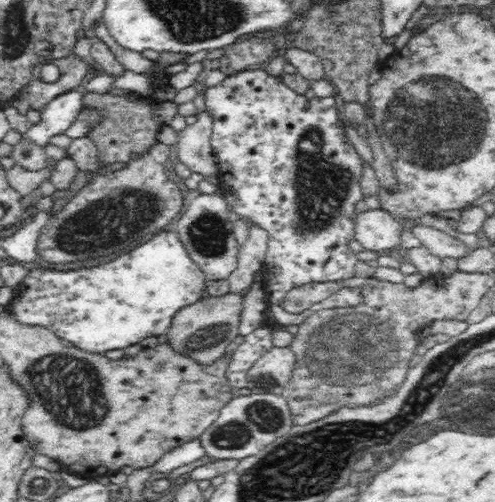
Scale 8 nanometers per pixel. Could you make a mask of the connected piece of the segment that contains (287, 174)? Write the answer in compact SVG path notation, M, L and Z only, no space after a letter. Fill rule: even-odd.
M255 69L249 71L241 70L237 74L227 77L225 81L218 86L208 88L205 91L205 98L207 110L214 112L215 116L211 144L214 154L216 155L219 176L223 178L224 182L227 183L227 186L230 186L229 196L232 203L232 208L230 209L231 214L233 214L235 218L251 219L263 228L263 230L266 230L270 236L267 256L265 256L265 262L259 273L259 280L263 287L264 300L267 305L264 312L266 321L264 320L259 328L255 328L253 332L244 336L243 342L241 342L241 344L233 350L230 356L228 356L228 363L226 364L226 383L229 385L230 394L232 394L233 397L238 397L239 392L241 392L243 388L249 387L247 376L249 376L249 370L253 368L253 364L255 364L263 354L275 347L275 334L272 334L271 332L276 330L289 330L289 326L300 325L304 319L304 315L296 316L295 314L289 314L282 307L282 298L285 296L285 293L303 285L318 285L355 278L357 264L359 264L361 260L359 260L359 254L351 248L351 244L353 244L356 239L355 220L357 220L357 204L359 204L361 200L364 200L361 182L363 180L363 174L365 174L365 162L357 153L353 142L349 140L349 136L347 136L348 122L344 118L344 114L339 112L339 104L337 104L337 100L332 98L332 96L329 96L329 98L321 98L321 96L307 98L304 94L299 94L295 88L287 88L287 85L282 81L281 77L269 75L262 69Z

